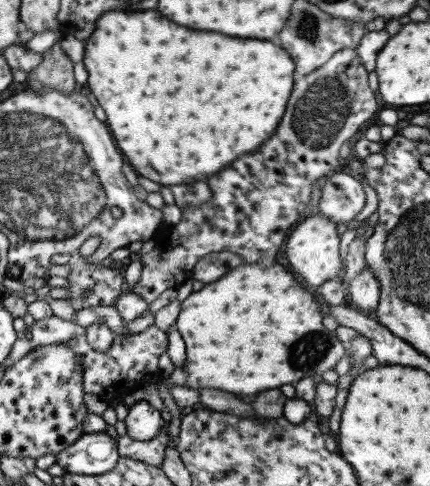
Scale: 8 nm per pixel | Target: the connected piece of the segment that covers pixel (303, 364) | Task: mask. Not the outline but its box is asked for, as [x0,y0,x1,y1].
[164,266,345,394]

